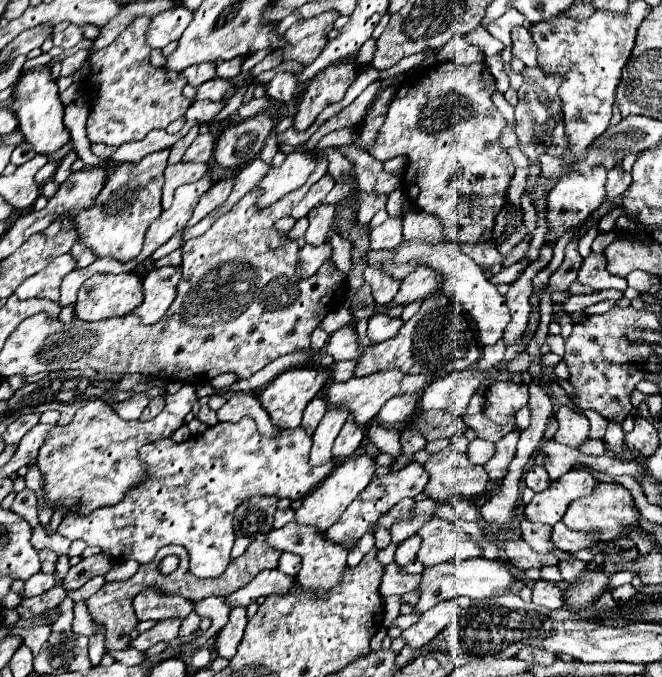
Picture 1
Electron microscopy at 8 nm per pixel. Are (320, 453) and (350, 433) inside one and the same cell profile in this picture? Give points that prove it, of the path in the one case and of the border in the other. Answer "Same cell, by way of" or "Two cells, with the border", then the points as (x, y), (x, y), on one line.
Two cells, with the border (333, 459), (332, 449), (335, 438), (339, 435), (345, 420), (350, 415)

